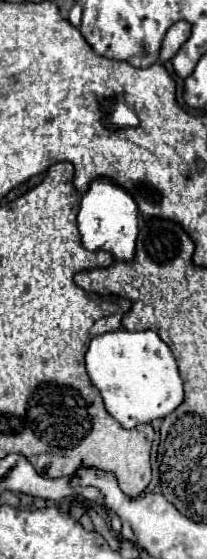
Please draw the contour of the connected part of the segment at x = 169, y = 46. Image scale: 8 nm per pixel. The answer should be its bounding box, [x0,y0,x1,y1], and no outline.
[159,21,191,63]

